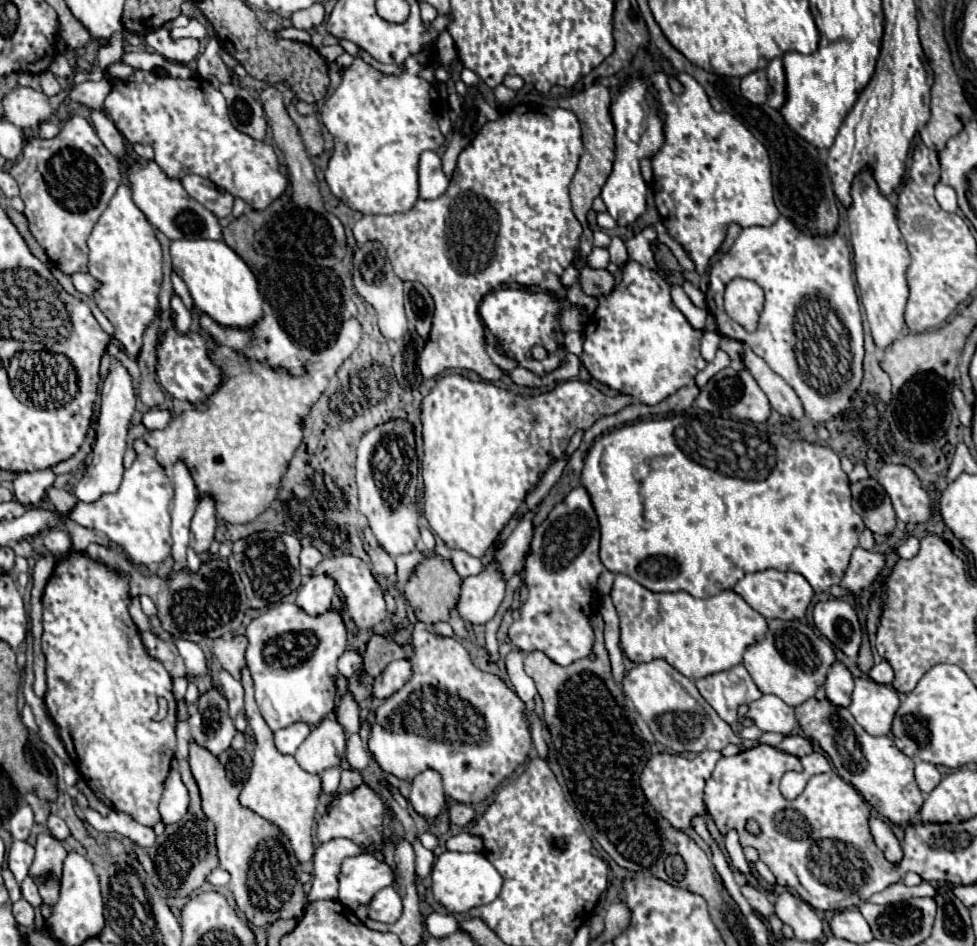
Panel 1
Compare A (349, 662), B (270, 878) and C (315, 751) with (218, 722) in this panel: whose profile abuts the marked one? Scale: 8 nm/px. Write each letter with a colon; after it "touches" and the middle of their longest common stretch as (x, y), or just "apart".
A: apart
B: touches (206, 748)
C: apart

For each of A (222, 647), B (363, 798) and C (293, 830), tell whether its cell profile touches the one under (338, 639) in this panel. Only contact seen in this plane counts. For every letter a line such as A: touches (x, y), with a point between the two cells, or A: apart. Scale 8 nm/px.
A: touches (246, 649)
B: apart
C: touches (256, 701)

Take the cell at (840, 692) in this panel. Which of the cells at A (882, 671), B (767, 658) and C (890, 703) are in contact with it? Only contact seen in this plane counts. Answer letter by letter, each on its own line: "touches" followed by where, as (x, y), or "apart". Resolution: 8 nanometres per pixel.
A: apart
B: touches (827, 672)
C: touches (851, 693)

